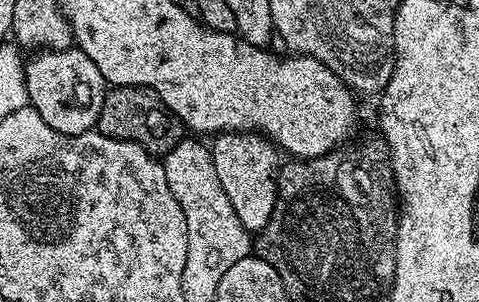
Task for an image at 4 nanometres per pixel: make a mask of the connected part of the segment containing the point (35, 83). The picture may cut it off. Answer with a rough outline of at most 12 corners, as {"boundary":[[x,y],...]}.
{"boundary":[[75,47],[27,58],[29,106],[54,131],[96,129],[106,82]]}

